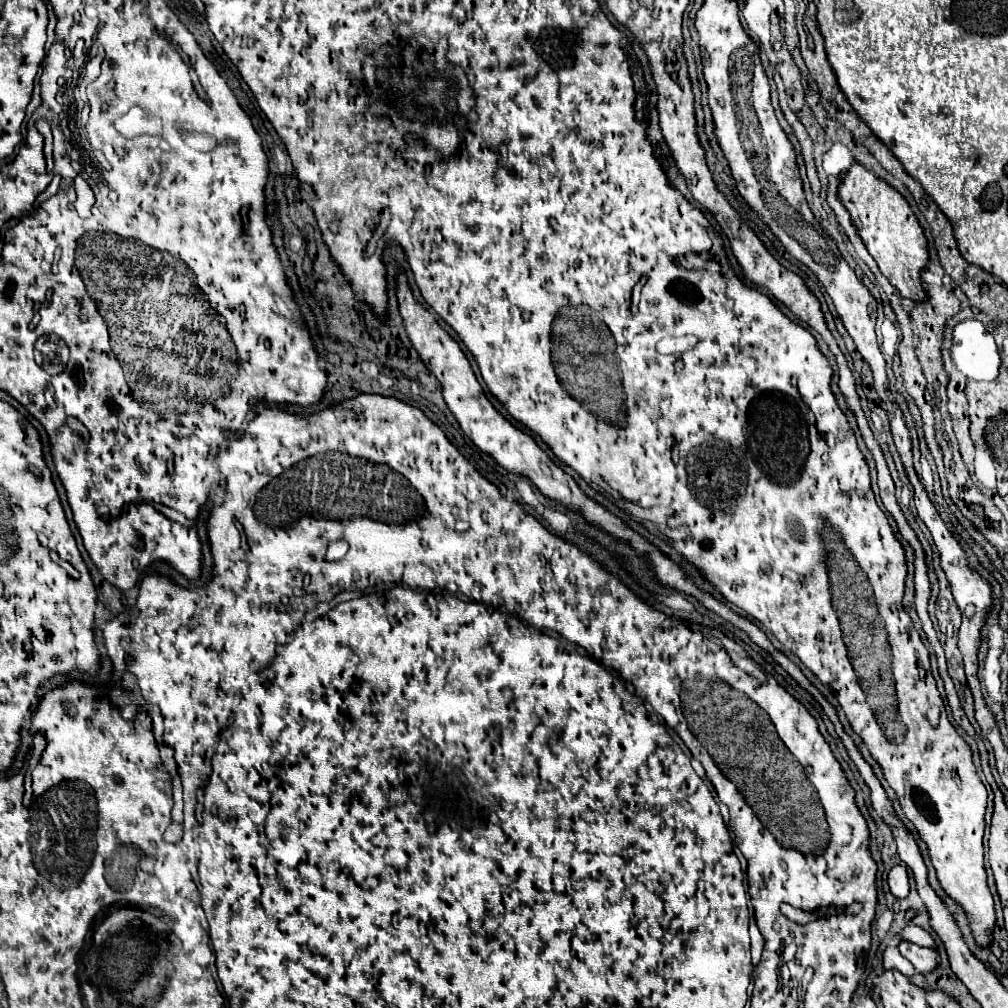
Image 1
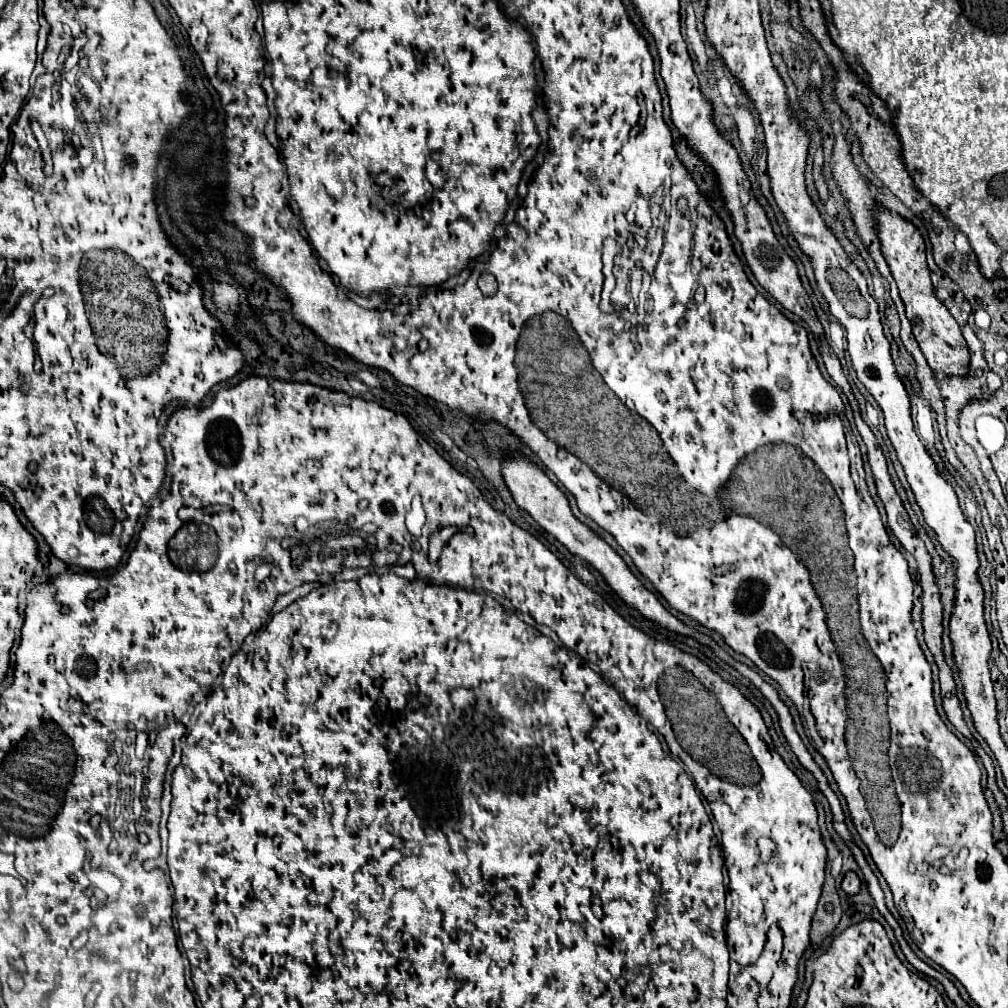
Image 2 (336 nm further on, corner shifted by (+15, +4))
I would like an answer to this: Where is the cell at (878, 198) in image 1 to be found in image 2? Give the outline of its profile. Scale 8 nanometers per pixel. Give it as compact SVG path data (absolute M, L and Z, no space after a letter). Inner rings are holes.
M877 206L875 220L877 220L875 230L877 230L877 238L881 242L883 256L897 282L899 296L905 304L907 318L913 326L913 334L915 334L915 340L919 342L923 356L927 358L933 372L965 374L967 366L969 366L969 350L961 336L959 324L949 314L949 310L937 300L935 292L933 292L933 286L929 280L929 268L925 262L925 242L923 242L921 232L907 218L893 214L891 210L887 210L883 206Z

